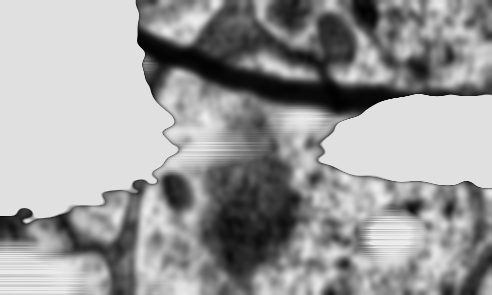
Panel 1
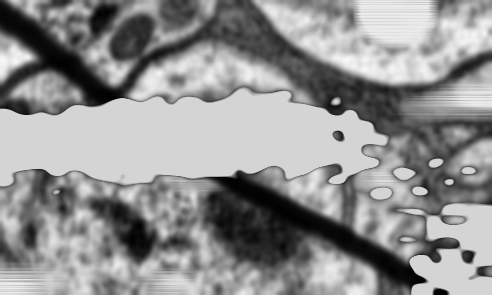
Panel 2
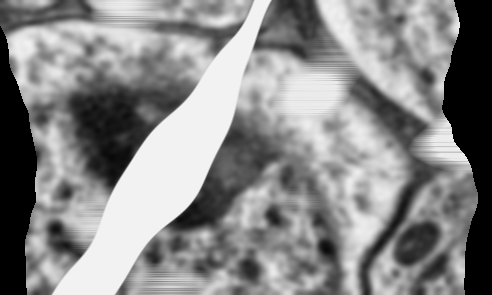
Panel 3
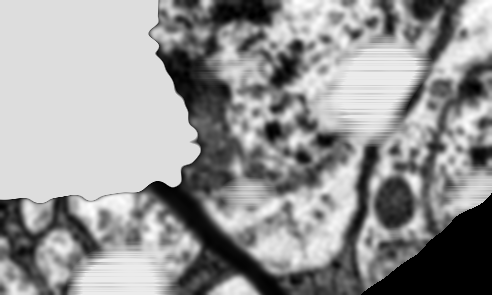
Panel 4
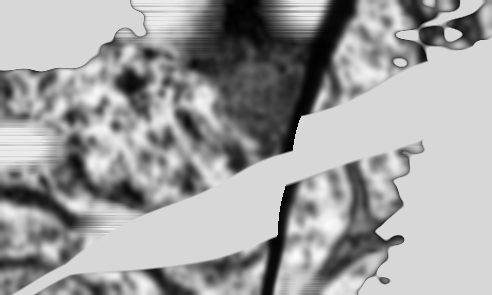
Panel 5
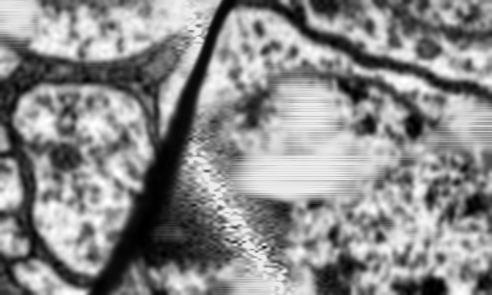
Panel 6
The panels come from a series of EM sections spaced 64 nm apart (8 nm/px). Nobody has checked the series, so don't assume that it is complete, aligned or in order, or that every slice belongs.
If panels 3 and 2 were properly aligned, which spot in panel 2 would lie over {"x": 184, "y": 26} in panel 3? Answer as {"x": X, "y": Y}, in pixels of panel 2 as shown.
{"x": 353, "y": 201}

